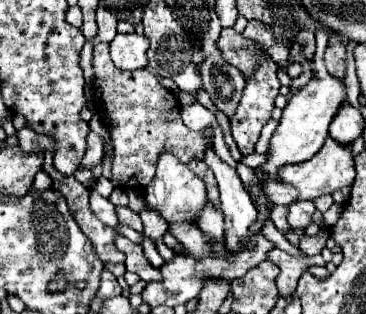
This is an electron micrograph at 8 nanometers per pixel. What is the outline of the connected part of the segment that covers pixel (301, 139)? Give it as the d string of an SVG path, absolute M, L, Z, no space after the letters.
M319 28L316 31L315 58L311 62L313 76L311 76L307 86L303 86L299 92L291 94L289 104L283 110L283 116L279 120L279 128L277 128L277 132L271 138L269 160L261 166L261 170L265 170L271 178L277 178L277 170L283 164L293 164L293 162L303 162L303 160L313 158L315 152L321 148L321 144L325 142L325 138L329 136L331 120L335 118L339 108L347 102L347 86L345 86L345 82L329 76L329 72L325 68L325 62L323 62L323 54L325 54L328 39L328 33L323 28Z

